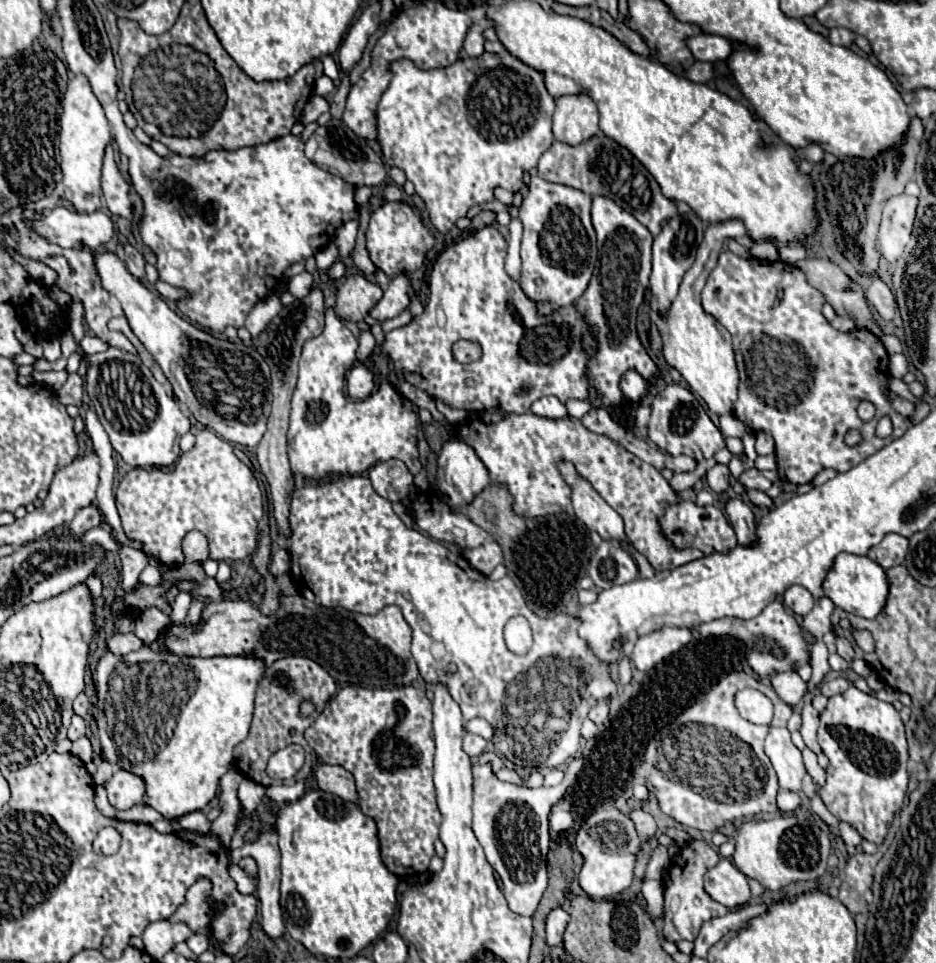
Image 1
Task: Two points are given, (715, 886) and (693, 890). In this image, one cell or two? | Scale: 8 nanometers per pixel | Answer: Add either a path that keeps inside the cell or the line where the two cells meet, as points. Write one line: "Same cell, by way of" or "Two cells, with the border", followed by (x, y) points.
Two cells, with the border (720, 858), (719, 862), (705, 873), (703, 885), (710, 898), (723, 904), (730, 910)

